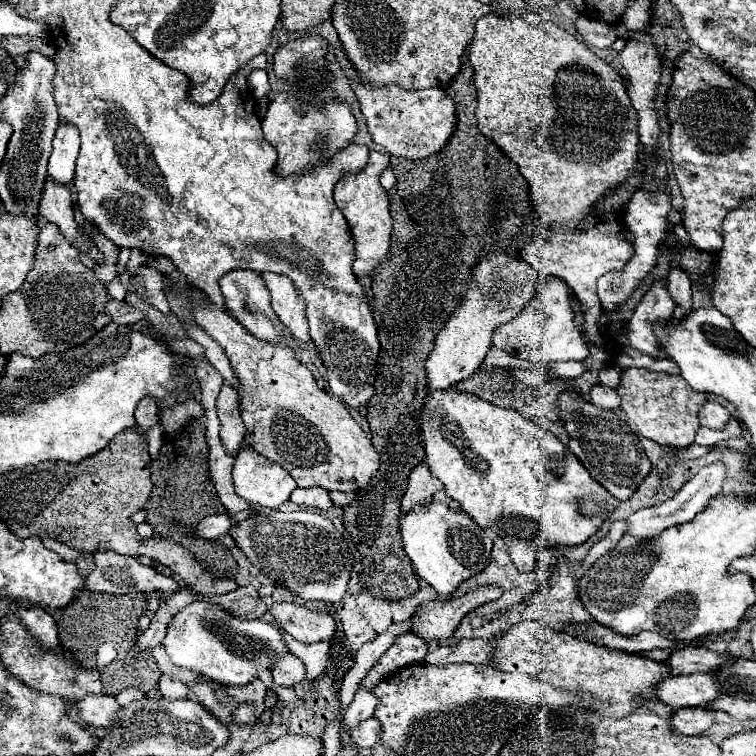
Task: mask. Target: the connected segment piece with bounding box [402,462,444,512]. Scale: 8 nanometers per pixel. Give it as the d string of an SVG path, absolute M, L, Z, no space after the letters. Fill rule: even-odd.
M420 462L410 472L408 488L406 488L406 494L402 496L402 512L406 512L406 508L412 508L414 504L430 502L432 496L442 488L444 488L444 484L432 476L432 472L428 470L428 464Z

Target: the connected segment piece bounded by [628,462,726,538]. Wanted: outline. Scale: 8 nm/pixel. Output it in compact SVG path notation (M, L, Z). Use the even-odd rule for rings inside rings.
M716 462L716 464L710 464L708 468L702 468L690 482L686 482L682 486L682 490L666 500L664 504L660 506L654 506L654 508L642 508L638 512L634 512L630 518L628 518L628 534L634 534L638 538L652 538L652 536L658 536L664 528L670 528L670 526L678 526L678 524L686 524L690 520L694 520L694 516L698 512L702 512L702 508L706 508L708 500L716 494L722 492L722 482L726 478L726 466L722 462Z

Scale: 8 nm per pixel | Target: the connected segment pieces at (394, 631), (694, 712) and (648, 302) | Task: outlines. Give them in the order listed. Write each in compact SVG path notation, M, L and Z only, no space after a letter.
M404 620L398 622L394 626L390 626L386 632L378 634L372 642L366 642L355 652L354 665L345 675L342 682L342 712L350 706L352 698L354 698L354 690L357 690L359 683L362 681L366 673L371 669L374 663L392 646L392 642L404 634L410 632L412 628L412 620Z
M680 708L672 716L672 730L686 736L700 736L714 724L714 712L706 708Z
M652 282L650 288L646 290L646 294L642 296L642 300L638 302L630 322L628 322L628 336L630 336L630 346L650 354L650 356L658 356L660 344L652 332L652 324L656 320L668 320L672 318L676 304L670 298L670 292L666 288L666 282Z

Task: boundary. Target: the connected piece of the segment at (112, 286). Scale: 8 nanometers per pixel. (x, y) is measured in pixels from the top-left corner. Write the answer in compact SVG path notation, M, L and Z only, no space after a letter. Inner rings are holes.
M116 276L106 288L108 288L108 294L110 294L114 300L124 300L126 294L128 294L128 292L126 292L126 286L124 286L122 280L120 280L120 276Z

